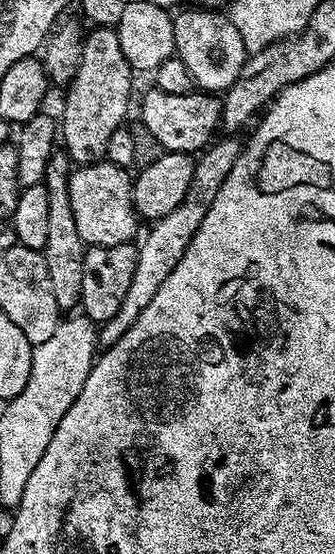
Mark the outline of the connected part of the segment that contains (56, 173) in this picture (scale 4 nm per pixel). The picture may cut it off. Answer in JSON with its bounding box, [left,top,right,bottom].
[41,150,87,310]

